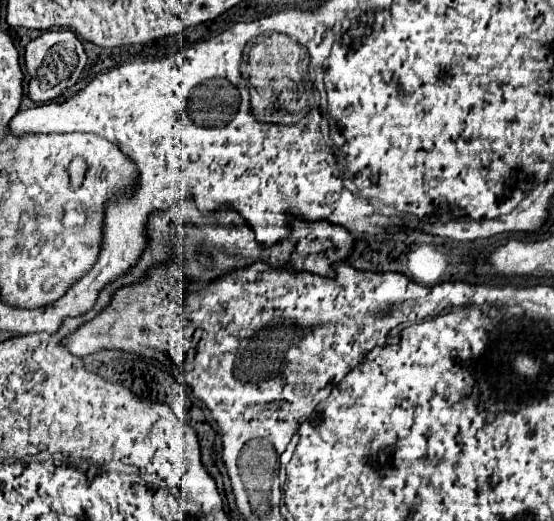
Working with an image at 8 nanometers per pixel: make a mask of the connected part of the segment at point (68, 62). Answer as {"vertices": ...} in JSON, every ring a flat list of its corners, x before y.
{"vertices":[[52,29,52,31,46,31,40,37,32,39,26,45,24,59,26,59,26,71,30,75,28,97,34,103,48,103,48,101,62,97,62,93,78,81,78,77,86,65,84,47,82,47,80,39,68,29]]}

